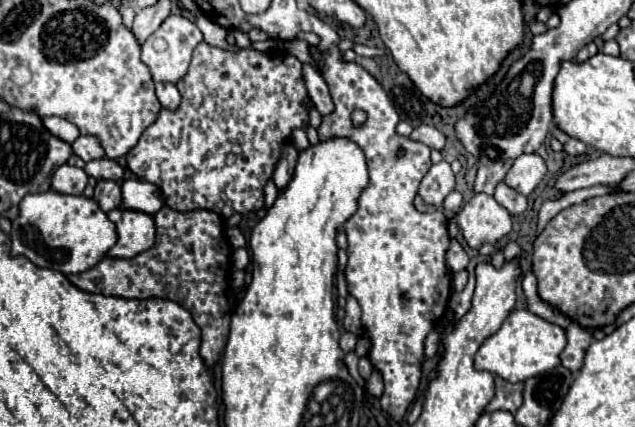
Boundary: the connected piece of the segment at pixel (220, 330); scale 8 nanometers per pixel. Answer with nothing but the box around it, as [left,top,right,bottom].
[67,206,231,368]

